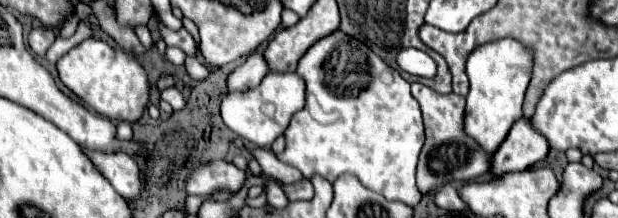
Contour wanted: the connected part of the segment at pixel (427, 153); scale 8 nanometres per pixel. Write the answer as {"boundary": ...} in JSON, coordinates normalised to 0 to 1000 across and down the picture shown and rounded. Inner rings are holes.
{"boundary":[[[668,381],[665,390],[665,436],[675,454],[681,518],[684,518],[684,564],[688,564],[688,665],[678,711],[678,757],[675,757],[675,858],[688,894],[697,867],[730,839],[730,830],[752,830],[752,821],[769,821],[794,775],[794,702],[782,702],[762,628],[749,610],[749,518],[752,518],[752,445],[743,436],[710,436],[701,408]]]}

